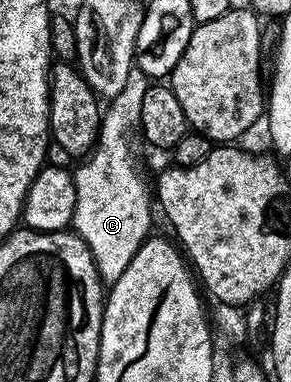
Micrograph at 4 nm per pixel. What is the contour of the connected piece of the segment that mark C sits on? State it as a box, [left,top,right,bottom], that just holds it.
[73,65,153,286]

